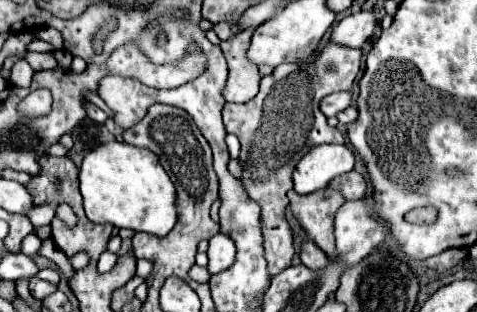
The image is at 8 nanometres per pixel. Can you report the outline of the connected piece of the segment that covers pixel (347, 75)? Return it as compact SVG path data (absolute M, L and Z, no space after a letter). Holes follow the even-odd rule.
M329 41L313 63L283 63L275 67L271 75L261 79L261 89L251 101L243 105L227 103L223 109L223 123L227 133L237 135L241 141L241 183L249 197L261 205L261 229L265 237L263 245L271 277L287 269L295 253L293 235L289 223L285 221L285 207L289 205L285 193L293 187L291 175L297 161L313 147L309 133L313 127L321 127L321 145L345 143L343 133L327 125L327 117L321 113L319 101L329 93L351 89L359 73L359 63L361 49L351 49ZM329 65L333 67L331 71L327 69Z

